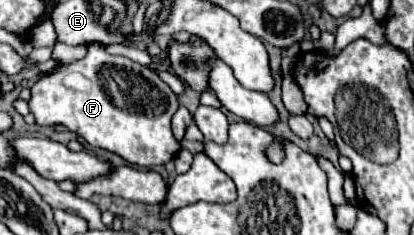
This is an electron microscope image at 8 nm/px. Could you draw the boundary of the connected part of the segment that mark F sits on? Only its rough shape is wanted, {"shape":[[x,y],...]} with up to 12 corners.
{"shape":[[97,42],[31,86],[39,126],[143,168],[181,150],[177,96]]}

